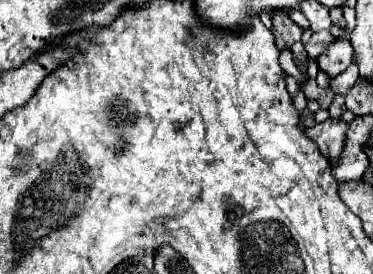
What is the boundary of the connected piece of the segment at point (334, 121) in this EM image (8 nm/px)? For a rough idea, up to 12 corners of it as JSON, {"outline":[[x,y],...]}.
{"outline":[[328,118],[306,136],[336,166],[342,156],[348,124]]}

